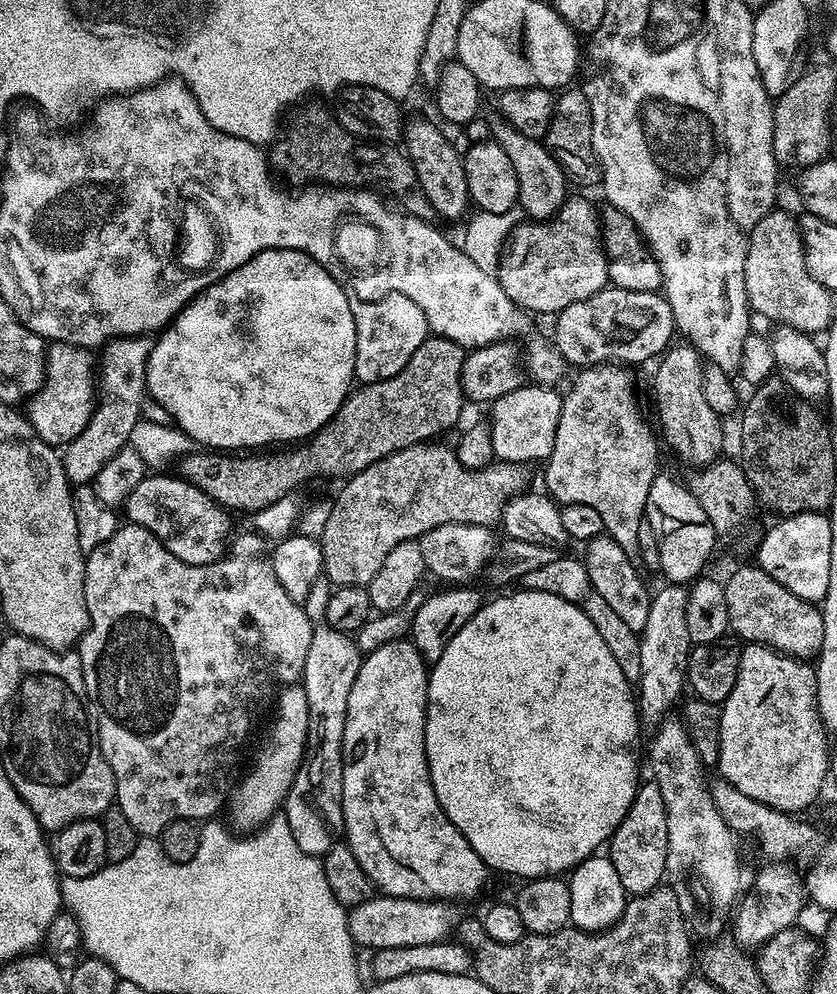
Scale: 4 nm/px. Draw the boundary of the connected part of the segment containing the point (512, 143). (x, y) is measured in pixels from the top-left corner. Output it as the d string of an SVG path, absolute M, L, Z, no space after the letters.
M497 114L496 117L493 115L490 123L491 139L500 144L502 150L506 150L506 158L510 158L510 163L514 165L514 174L518 174L518 190L520 191L518 204L524 208L525 217L544 220L552 216L563 206L566 199L564 169L537 137L522 134L515 128L512 121L503 115Z

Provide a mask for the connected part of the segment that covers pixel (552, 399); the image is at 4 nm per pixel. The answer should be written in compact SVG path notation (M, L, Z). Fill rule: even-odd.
M538 385L521 386L518 390L510 390L510 394L502 394L502 398L492 401L492 454L497 461L510 461L520 464L531 462L530 460L547 461L548 456L554 450L554 434L558 430L558 418L564 401L561 393L556 393L552 388L539 388Z

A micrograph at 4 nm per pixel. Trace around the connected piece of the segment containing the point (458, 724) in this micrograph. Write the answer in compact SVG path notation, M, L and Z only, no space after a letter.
M519 590L509 596L481 603L478 614L450 638L450 646L442 650L442 658L431 665L428 674L428 713L426 714L426 758L434 794L450 822L458 826L462 838L474 846L474 854L493 873L505 872L508 876L524 876L525 881L539 876L560 876L571 873L588 856L597 855L618 830L622 818L636 801L636 789L641 783L640 760L636 757L636 739L642 725L634 684L622 674L610 646L602 642L602 634L594 630L594 622L586 618L579 603L558 598L558 594Z

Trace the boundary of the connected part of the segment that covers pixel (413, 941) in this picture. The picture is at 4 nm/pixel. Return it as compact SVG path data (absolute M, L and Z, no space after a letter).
M382 894L349 909L348 929L357 947L371 951L397 946L429 945L430 942L447 939L451 935L458 920L453 908L447 901L424 901Z

